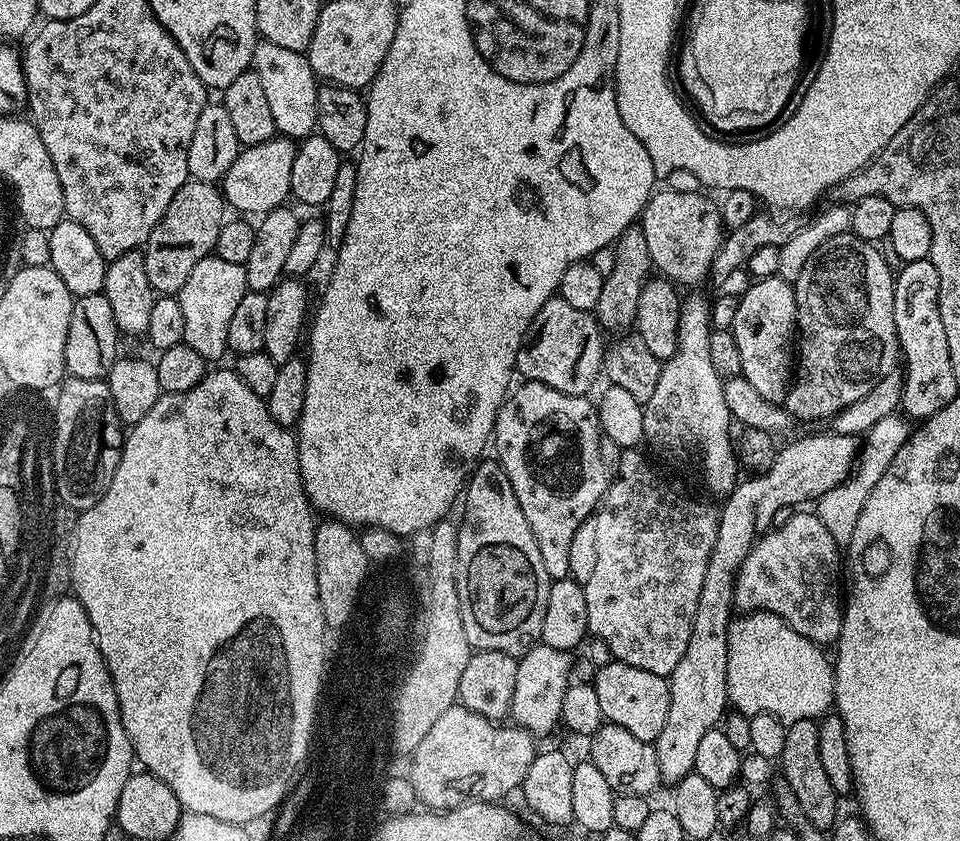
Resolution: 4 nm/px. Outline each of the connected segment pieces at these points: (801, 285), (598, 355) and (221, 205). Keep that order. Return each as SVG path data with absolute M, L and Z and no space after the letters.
M845 234L822 242L810 254L794 287L798 363L786 409L796 422L828 422L897 367L900 343L894 326L894 273L871 242Z
M557 294L546 302L546 306L542 306L542 310L538 310L538 314L530 322L516 355L516 372L522 374L524 380L542 382L562 394L583 396L591 393L592 383L596 379L601 379L605 347L606 336L600 325L596 323L595 315L577 310Z
M188 179L178 194L170 198L166 214L154 226L142 251L146 262L146 278L150 278L153 293L176 296L186 286L190 270L202 262L202 258L213 255L218 242L218 230L222 230L226 219L226 205L221 189L211 181Z

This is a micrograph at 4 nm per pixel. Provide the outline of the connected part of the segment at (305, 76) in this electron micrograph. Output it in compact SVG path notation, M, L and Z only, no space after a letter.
M261 39L252 51L250 68L258 74L258 82L262 82L262 90L266 93L266 103L270 106L270 115L274 118L277 133L296 142L313 135L317 131L318 81L307 55L285 50L282 46L274 46L274 42Z

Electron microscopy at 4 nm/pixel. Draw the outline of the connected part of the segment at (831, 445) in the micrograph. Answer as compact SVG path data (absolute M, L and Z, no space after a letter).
M831 430L816 432L813 436L800 436L789 442L785 448L781 447L772 459L765 472L749 475L749 480L741 479L736 487L728 493L726 499L719 505L720 521L716 531L714 550L708 559L706 574L702 582L702 590L698 594L697 610L694 612L693 628L685 653L681 661L675 666L672 674L667 677L670 690L670 714L666 714L666 726L662 726L662 734L654 741L658 756L661 781L675 786L679 780L689 776L694 770L694 757L698 755L698 741L706 730L717 727L729 707L728 687L726 686L726 646L728 645L728 626L734 619L734 586L736 585L736 571L742 566L746 554L761 535L773 527L777 519L779 508L795 509L809 502L820 499L826 490L834 490L842 481L852 475L857 463L861 441L854 436L847 436Z

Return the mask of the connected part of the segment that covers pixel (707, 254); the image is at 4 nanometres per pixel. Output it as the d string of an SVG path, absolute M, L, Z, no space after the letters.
M676 188L660 191L653 191L638 221L638 227L646 234L646 247L650 249L655 271L680 286L707 281L716 251L726 235L717 201L703 196L708 195L703 191L679 192Z

